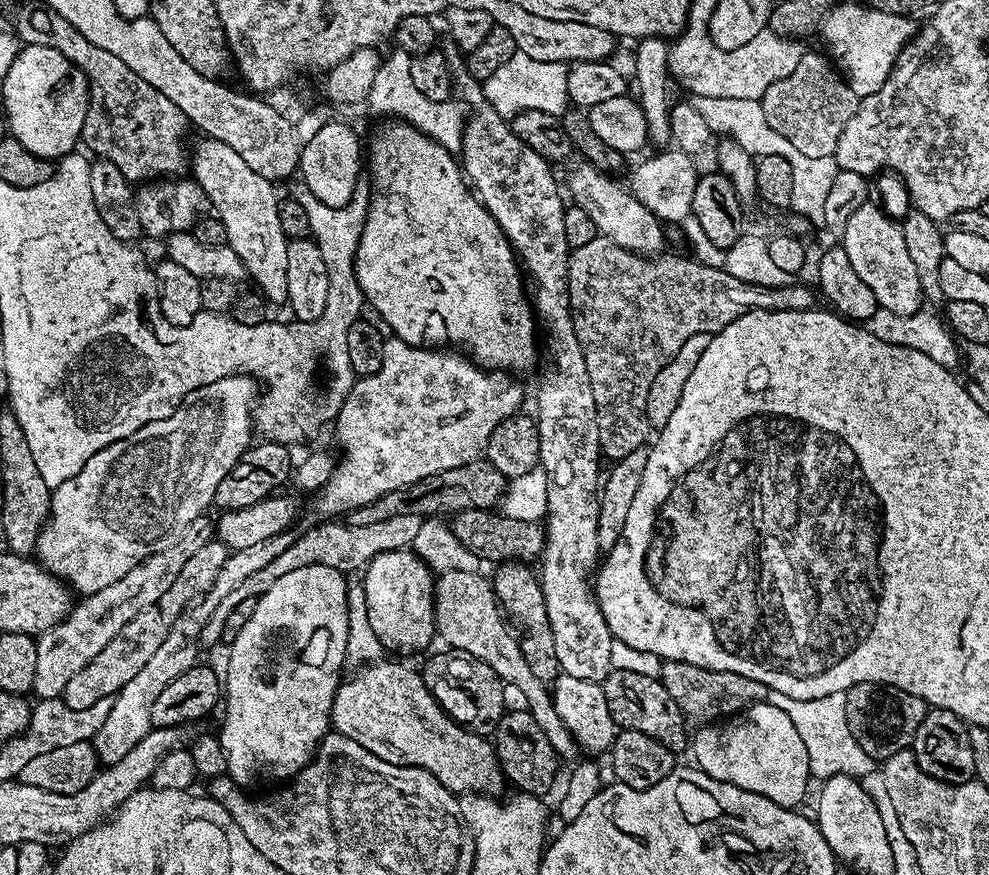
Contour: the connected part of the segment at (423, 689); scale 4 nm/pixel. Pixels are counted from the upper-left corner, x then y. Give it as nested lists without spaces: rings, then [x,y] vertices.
[[[379,660],[374,663],[369,663],[365,665],[361,672],[362,674],[348,680],[348,678],[343,679],[339,686],[337,687],[336,694],[332,699],[332,715],[330,717],[331,727],[340,732],[344,737],[350,737],[354,739],[354,742],[358,742],[366,750],[370,750],[371,753],[378,758],[382,758],[383,761],[390,762],[391,764],[396,764],[398,758],[396,753],[400,754],[403,759],[401,761],[408,765],[409,767],[420,767],[426,769],[428,773],[434,774],[436,778],[447,789],[453,792],[453,794],[462,794],[465,792],[478,792],[483,795],[496,796],[501,790],[503,784],[506,784],[506,778],[503,774],[503,769],[499,764],[499,760],[496,756],[495,745],[488,739],[488,741],[481,736],[481,733],[474,731],[473,729],[465,730],[464,727],[460,726],[456,721],[452,720],[445,712],[445,710],[440,706],[439,702],[436,700],[435,696],[432,694],[431,690],[428,688],[427,684],[424,682],[423,678],[410,666],[402,664],[400,662],[386,662],[387,660]]]

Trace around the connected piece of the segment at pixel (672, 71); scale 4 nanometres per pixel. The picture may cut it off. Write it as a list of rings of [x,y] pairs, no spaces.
[[[763,27],[754,37],[746,43],[737,46],[719,46],[713,37],[706,37],[702,32],[687,31],[686,48],[679,48],[671,43],[668,50],[669,75],[676,79],[687,89],[690,94],[708,96],[710,98],[742,98],[759,100],[774,82],[790,76],[791,71],[802,62],[808,51],[807,43],[803,39],[784,38],[777,35],[770,27]]]

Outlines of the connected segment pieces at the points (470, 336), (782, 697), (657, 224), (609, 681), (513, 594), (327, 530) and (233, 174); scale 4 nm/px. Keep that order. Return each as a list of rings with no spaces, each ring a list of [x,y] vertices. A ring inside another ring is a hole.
[[[388,123],[392,124],[384,124],[377,130],[376,137],[372,140],[372,153],[368,156],[368,172],[372,175],[372,201],[367,201],[366,204],[368,217],[364,223],[362,238],[358,242],[358,250],[356,251],[356,277],[360,283],[360,289],[364,291],[365,301],[370,305],[370,308],[372,304],[373,310],[388,323],[389,329],[387,328],[387,331],[395,339],[407,344],[451,346],[453,349],[463,350],[485,370],[511,370],[516,373],[534,367],[536,364],[536,324],[538,328],[538,320],[534,315],[534,308],[529,297],[528,300],[524,297],[524,284],[520,281],[522,268],[518,263],[518,257],[512,243],[508,240],[508,235],[500,228],[500,223],[493,218],[487,208],[480,203],[475,191],[470,187],[457,157],[455,160],[452,157],[455,155],[447,147],[426,133],[420,132],[410,123]]]
[[[767,691],[766,700],[767,703],[778,706],[779,709],[785,710],[786,714],[790,715],[790,720],[797,727],[798,734],[805,743],[812,776],[815,779],[825,780],[832,775],[851,773],[854,767],[857,767],[858,772],[862,774],[875,769],[876,764],[864,748],[859,749],[855,761],[848,757],[854,736],[852,736],[846,720],[847,698],[845,692],[835,692],[824,698],[802,700],[778,691]]]
[[[580,162],[566,180],[566,188],[574,204],[586,210],[597,226],[599,235],[613,240],[618,246],[629,248],[641,254],[656,254],[664,244],[664,232],[661,221],[657,220],[650,209],[633,196],[627,187],[624,188],[611,175],[605,174],[593,164]]]
[[[613,667],[612,673],[604,680],[606,706],[621,729],[638,730],[650,734],[654,742],[662,742],[674,754],[687,749],[690,744],[690,728],[686,723],[678,703],[670,696],[666,686],[655,675],[647,676],[644,672],[635,672],[632,668]],[[689,731],[689,732],[688,732]]]
[[[505,562],[501,563],[495,570],[496,576],[491,577],[492,588],[496,591],[496,599],[500,601],[500,607],[517,625],[524,627],[528,635],[520,640],[520,649],[530,666],[530,671],[546,685],[556,683],[556,677],[561,675],[558,666],[558,654],[554,651],[554,634],[550,630],[550,618],[546,614],[546,602],[544,601],[540,581],[537,573],[527,563]]]
[[[400,513],[388,519],[379,519],[378,522],[364,524],[349,524],[342,520],[321,521],[314,527],[296,536],[290,546],[267,563],[262,570],[250,574],[245,581],[231,592],[233,604],[243,604],[251,598],[258,598],[273,585],[283,574],[292,570],[301,569],[308,565],[326,565],[339,572],[351,574],[352,571],[367,567],[369,561],[378,553],[401,551],[409,547],[422,526],[423,516],[415,513]]]
[[[200,138],[196,144],[196,149],[190,152],[190,172],[194,177],[196,187],[201,188],[208,195],[208,201],[211,204],[211,211],[214,216],[221,220],[226,228],[226,238],[228,239],[227,247],[234,250],[234,254],[238,254],[238,258],[242,258],[244,263],[244,271],[258,287],[264,291],[264,296],[268,300],[273,300],[276,304],[283,305],[288,298],[286,290],[286,254],[288,253],[287,236],[282,234],[282,222],[278,222],[278,206],[280,200],[274,189],[273,181],[262,178],[262,174],[258,174],[254,170],[250,170],[250,166],[246,166],[246,162],[242,158],[242,154],[238,154],[230,146],[226,146],[224,142],[218,142],[211,138]]]

